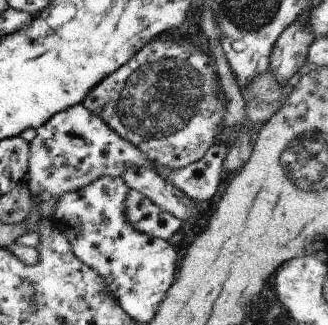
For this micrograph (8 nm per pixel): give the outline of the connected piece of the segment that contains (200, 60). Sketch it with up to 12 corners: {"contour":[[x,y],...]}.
{"contour":[[153,39],[82,105],[157,169],[205,156],[229,99],[209,52]]}

